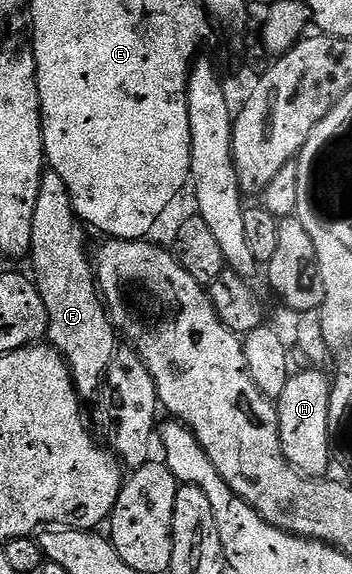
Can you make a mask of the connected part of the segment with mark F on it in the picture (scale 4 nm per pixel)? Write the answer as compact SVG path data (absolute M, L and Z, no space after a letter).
M57 178L43 179L39 186L38 197L36 198L36 210L32 214L32 242L30 243L28 261L30 260L31 266L34 267L34 272L32 271L33 281L35 287L38 288L38 296L42 299L42 307L46 318L46 336L48 337L49 343L58 351L59 355L62 356L67 368L70 369L70 374L73 377L74 391L82 398L90 395L90 397L93 397L95 393L101 389L103 379L106 375L106 367L116 351L116 343L114 344L114 339L116 340L114 325L110 323L110 316L107 315L106 309L100 299L100 293L94 279L91 257L89 255L86 257L85 231L87 232L87 229L84 227L82 221L78 219L78 215L74 213L74 207L70 205L70 196L66 193L64 182Z

